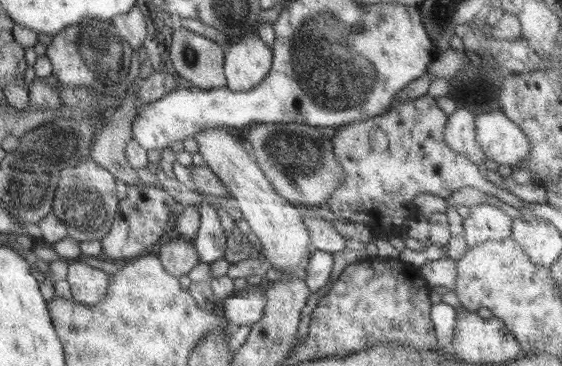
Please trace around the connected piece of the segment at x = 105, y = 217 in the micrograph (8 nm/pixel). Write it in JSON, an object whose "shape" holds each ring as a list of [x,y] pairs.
{"shape":[[[92,159],[69,167],[67,174],[61,174],[60,185],[56,189],[52,211],[67,225],[67,234],[77,241],[100,240],[110,232],[117,216],[119,198],[115,196],[115,178],[107,169]]]}

